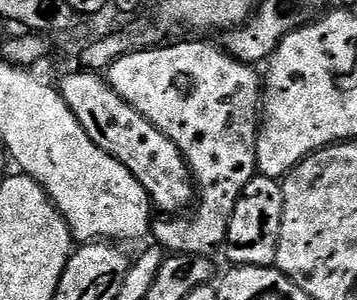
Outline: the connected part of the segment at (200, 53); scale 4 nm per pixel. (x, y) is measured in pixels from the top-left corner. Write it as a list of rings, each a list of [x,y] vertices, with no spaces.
[[[194,38],[198,40],[182,40],[179,44],[166,44],[155,46],[152,48],[144,48],[141,52],[133,52],[132,54],[124,54],[120,58],[116,58],[116,62],[112,62],[112,66],[105,69],[104,75],[106,81],[112,86],[112,90],[116,90],[116,94],[120,94],[120,98],[124,98],[124,102],[128,102],[128,106],[135,108],[140,114],[144,114],[144,118],[148,118],[148,122],[152,122],[152,126],[156,126],[165,136],[172,138],[172,142],[176,142],[176,146],[181,150],[182,157],[185,158],[186,164],[190,167],[190,172],[194,176],[196,185],[196,207],[189,214],[179,215],[177,218],[158,218],[152,224],[152,236],[157,243],[166,249],[167,253],[177,254],[179,256],[209,256],[215,255],[214,251],[221,249],[226,242],[228,234],[228,226],[232,222],[232,210],[236,210],[236,202],[240,198],[240,194],[244,190],[244,186],[248,186],[248,182],[258,172],[258,163],[256,162],[256,146],[258,145],[258,130],[260,127],[260,113],[264,103],[264,80],[260,75],[259,69],[252,64],[245,64],[231,56],[225,47],[209,44],[209,39]]]

